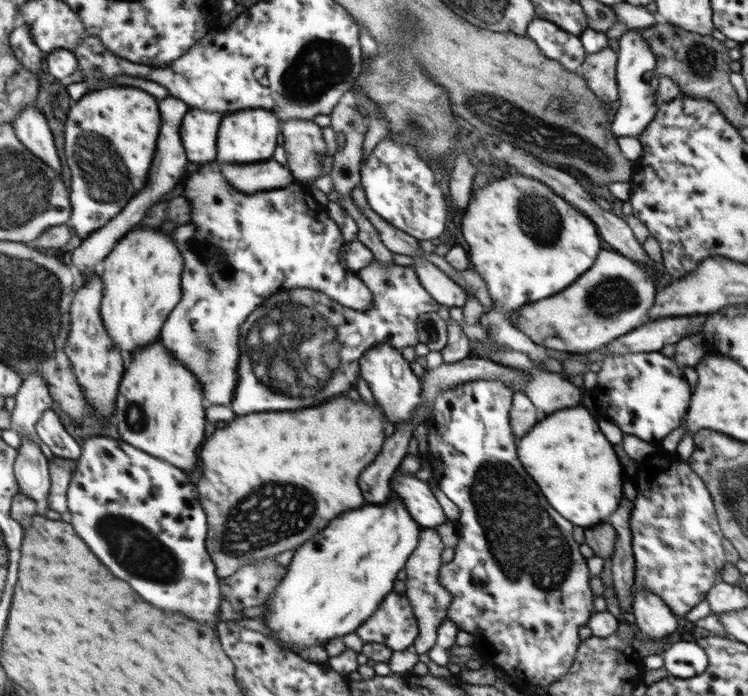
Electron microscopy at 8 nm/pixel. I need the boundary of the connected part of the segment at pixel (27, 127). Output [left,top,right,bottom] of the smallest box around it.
[13,106,60,168]

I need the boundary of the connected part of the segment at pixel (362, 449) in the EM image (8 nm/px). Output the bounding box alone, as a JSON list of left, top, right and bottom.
[194,396,386,580]

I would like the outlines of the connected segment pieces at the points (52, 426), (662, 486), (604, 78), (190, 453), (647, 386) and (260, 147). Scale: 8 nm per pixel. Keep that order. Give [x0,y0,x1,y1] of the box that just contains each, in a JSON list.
[[35,408,80,461],[629,455,727,617],[578,47,619,106],[116,341,206,472],[591,351,692,443],[220,108,282,163]]

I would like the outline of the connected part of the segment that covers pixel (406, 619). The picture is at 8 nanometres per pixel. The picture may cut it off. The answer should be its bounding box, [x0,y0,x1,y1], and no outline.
[355,591,418,652]

